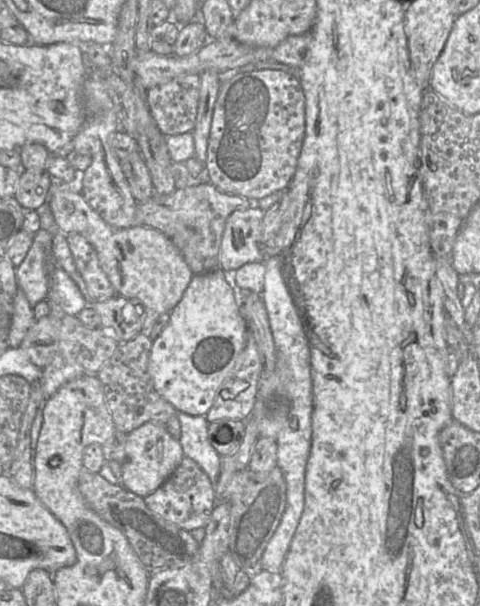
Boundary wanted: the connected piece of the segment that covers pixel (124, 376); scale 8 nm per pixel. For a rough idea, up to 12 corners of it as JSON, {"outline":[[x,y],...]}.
{"outline":[[153,340],[120,343],[97,373],[114,425],[165,425],[176,409],[149,373]]}

